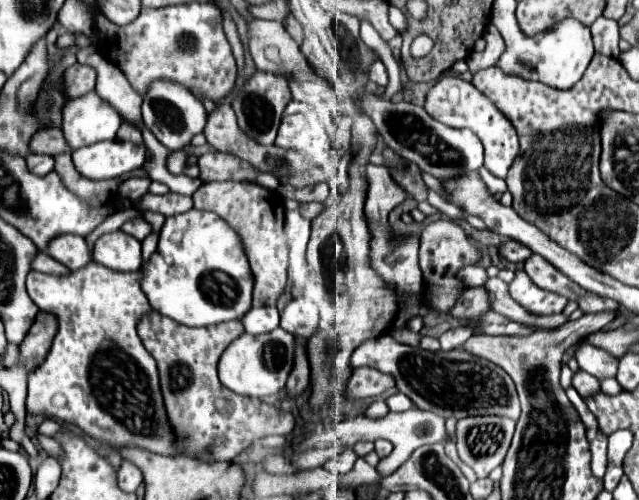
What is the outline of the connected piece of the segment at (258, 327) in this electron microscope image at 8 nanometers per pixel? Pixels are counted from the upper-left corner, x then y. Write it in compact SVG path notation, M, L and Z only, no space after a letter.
M276 307L250 309L244 319L246 319L246 331L250 335L274 331L278 327L278 323L280 323L280 315L278 315L278 309Z

